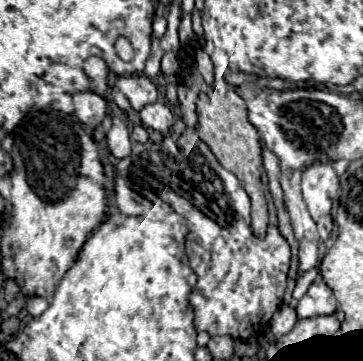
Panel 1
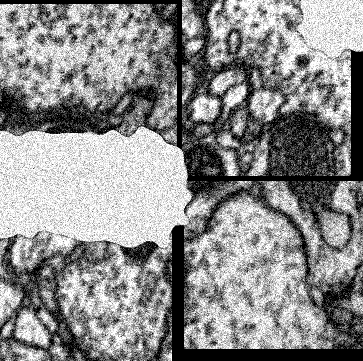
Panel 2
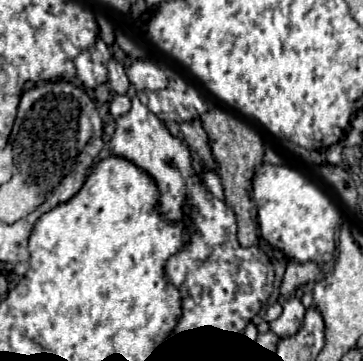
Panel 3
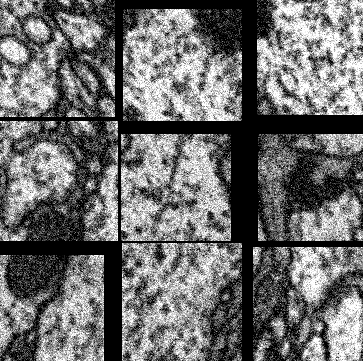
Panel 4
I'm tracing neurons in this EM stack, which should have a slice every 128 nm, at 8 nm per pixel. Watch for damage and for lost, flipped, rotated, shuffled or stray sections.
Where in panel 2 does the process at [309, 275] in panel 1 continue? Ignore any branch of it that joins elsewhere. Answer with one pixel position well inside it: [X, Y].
[46, 318]

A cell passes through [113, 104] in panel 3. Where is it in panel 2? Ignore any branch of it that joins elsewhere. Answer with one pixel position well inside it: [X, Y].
[225, 137]

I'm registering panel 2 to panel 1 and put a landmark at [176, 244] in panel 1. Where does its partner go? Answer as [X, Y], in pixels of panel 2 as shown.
[202, 260]

